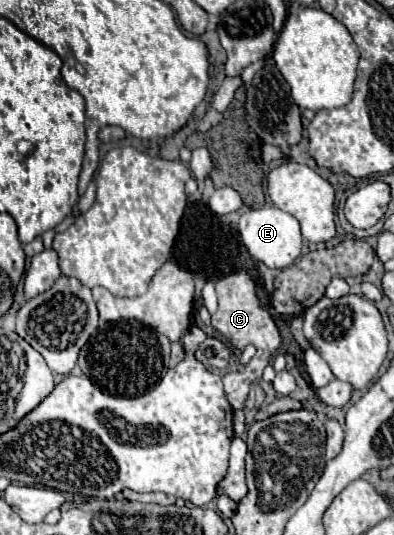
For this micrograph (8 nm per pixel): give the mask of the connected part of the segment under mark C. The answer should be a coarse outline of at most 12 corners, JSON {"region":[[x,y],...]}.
{"region":[[246,270],[217,280],[211,325],[234,348],[256,348],[244,368],[262,378],[282,344]]}

